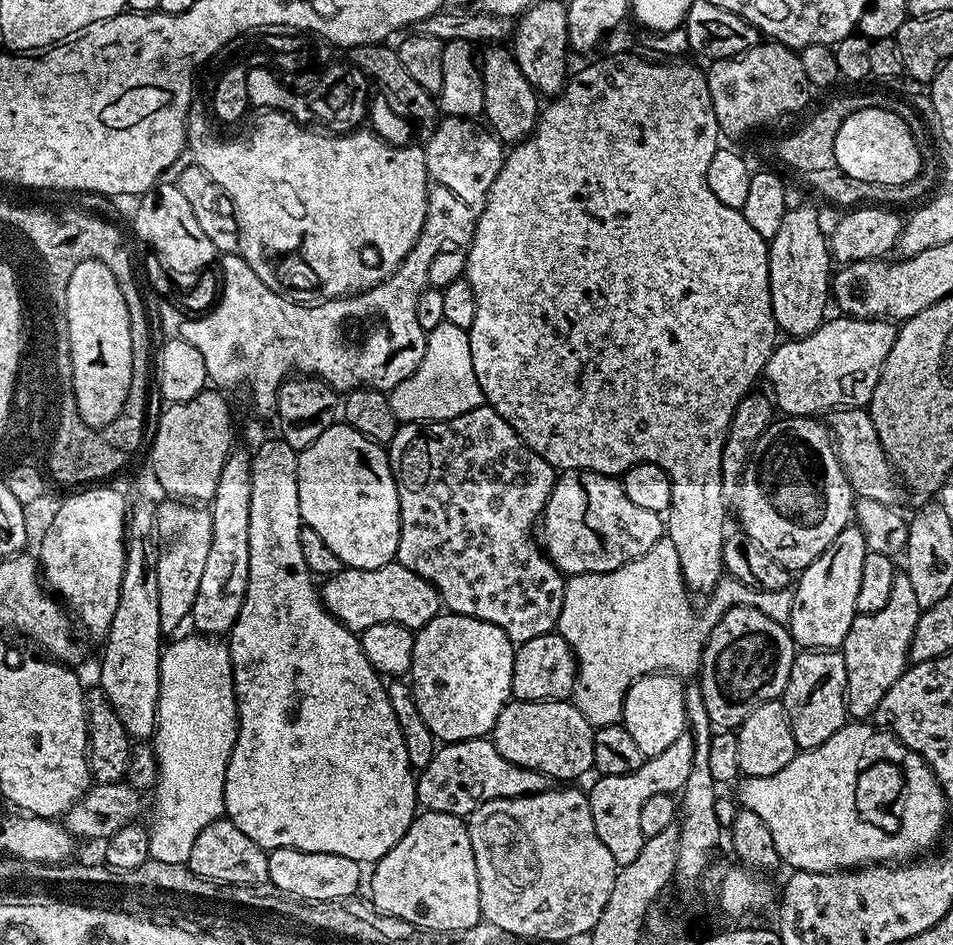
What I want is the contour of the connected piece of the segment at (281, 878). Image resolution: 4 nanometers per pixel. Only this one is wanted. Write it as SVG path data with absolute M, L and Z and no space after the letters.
M274 848L268 852L268 882L283 892L285 897L296 897L297 900L328 900L357 895L361 891L360 868L357 861L338 854L303 852L297 848Z

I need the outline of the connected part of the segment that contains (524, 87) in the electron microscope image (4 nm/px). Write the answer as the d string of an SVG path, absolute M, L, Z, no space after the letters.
M488 46L483 52L484 57L481 55L478 60L484 95L483 119L497 140L508 146L515 146L535 130L536 117L542 107L541 101L530 82L526 82L515 56L507 47Z

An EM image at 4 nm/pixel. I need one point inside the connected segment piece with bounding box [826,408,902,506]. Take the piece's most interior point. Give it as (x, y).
(871, 475)

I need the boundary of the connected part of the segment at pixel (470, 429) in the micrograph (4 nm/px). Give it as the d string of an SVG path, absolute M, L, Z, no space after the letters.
M487 406L471 408L466 414L455 416L449 420L401 423L396 429L392 443L387 445L386 451L388 460L392 464L392 477L400 499L400 533L398 534L395 563L406 566L406 570L414 570L414 574L418 574L426 582L430 582L437 594L440 595L441 605L447 611L456 612L460 616L478 618L482 622L490 622L494 626L498 626L512 639L513 645L519 646L530 642L530 638L538 638L547 632L556 632L556 623L562 614L566 577L544 555L541 545L534 539L534 529L541 519L552 488L556 485L557 469L553 468L551 464L547 464L535 450L528 447L523 438L510 427L507 420L501 418L493 408Z

